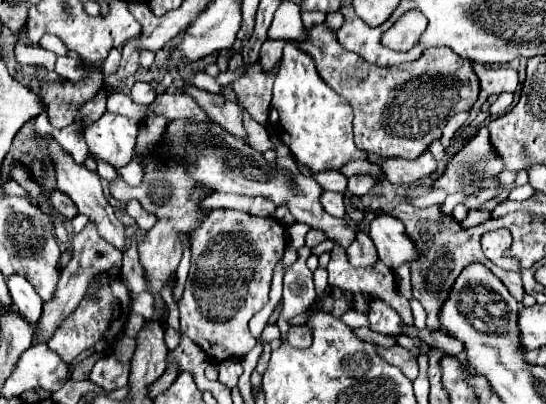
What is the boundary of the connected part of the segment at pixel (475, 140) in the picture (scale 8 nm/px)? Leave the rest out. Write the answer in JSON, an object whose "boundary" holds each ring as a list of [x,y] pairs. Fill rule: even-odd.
{"boundary":[[[482,127],[482,129],[466,143],[466,147],[448,161],[444,175],[442,175],[434,185],[446,189],[448,193],[456,193],[456,191],[468,193],[470,197],[464,201],[464,205],[466,205],[468,209],[480,209],[480,205],[482,205],[484,201],[488,201],[490,197],[496,197],[496,195],[498,195],[498,185],[492,183],[492,177],[498,175],[502,169],[504,169],[504,165],[502,165],[502,161],[496,157],[494,149],[492,149],[492,145],[490,145],[490,141],[488,141],[488,129]],[[478,189],[482,189],[482,191],[480,191],[478,195],[474,195],[474,191],[478,191]]]}

